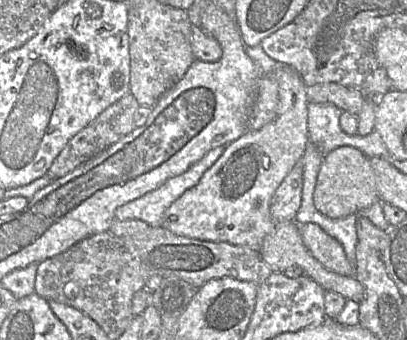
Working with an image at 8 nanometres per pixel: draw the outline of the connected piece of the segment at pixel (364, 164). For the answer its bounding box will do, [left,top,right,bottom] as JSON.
[314,146,380,219]

